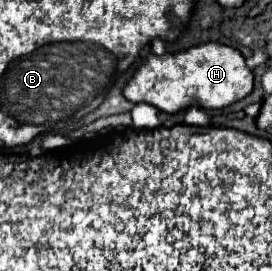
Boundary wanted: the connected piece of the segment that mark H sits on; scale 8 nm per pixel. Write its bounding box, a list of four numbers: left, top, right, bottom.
[124,43,254,113]

